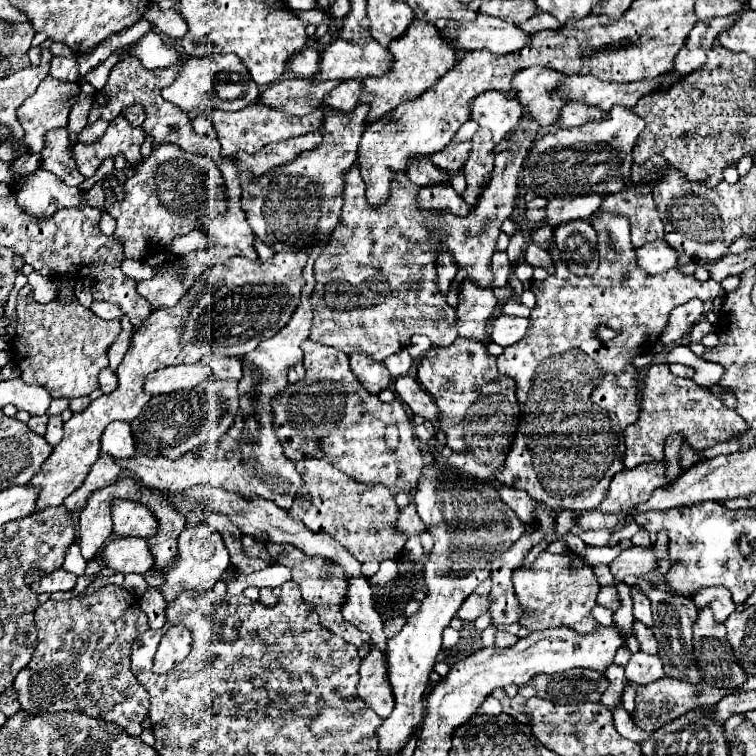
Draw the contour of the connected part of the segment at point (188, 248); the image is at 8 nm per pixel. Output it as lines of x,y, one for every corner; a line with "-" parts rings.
193,229
191,233
175,237
171,243
167,243
167,251
173,255
187,255
195,249
205,249
207,243
209,243
207,235
203,235
199,229

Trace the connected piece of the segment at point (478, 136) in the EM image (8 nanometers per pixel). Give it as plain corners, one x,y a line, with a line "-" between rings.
483,127
477,129
477,133
471,139
469,159
461,167
461,173
465,175
465,181
467,181
467,189
463,193
463,199
467,199
467,203
471,203
471,205
477,203
477,199
481,195
479,185
483,183
483,179
489,177
489,173
493,169
495,155
491,155
491,147
495,147
491,143
491,133

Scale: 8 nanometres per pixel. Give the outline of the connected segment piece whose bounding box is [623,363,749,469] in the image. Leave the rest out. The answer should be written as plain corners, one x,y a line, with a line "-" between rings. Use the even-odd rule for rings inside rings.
667,363
651,365
639,395
639,419
623,431
625,437
625,467
633,469
641,463
663,461
663,447
667,437
679,433
681,439
735,439
737,435
749,431
749,425
737,411
729,411
719,397
715,397
707,387
697,385
691,379
673,377

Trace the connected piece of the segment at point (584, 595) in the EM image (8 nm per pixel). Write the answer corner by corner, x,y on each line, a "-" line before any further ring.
542,551
529,566
521,566
513,571
513,587
523,609
519,625
537,631
551,627
571,627
573,631
585,635
595,631
597,621
591,615
595,599
599,593
599,583
591,569
585,567
562,567
563,556

